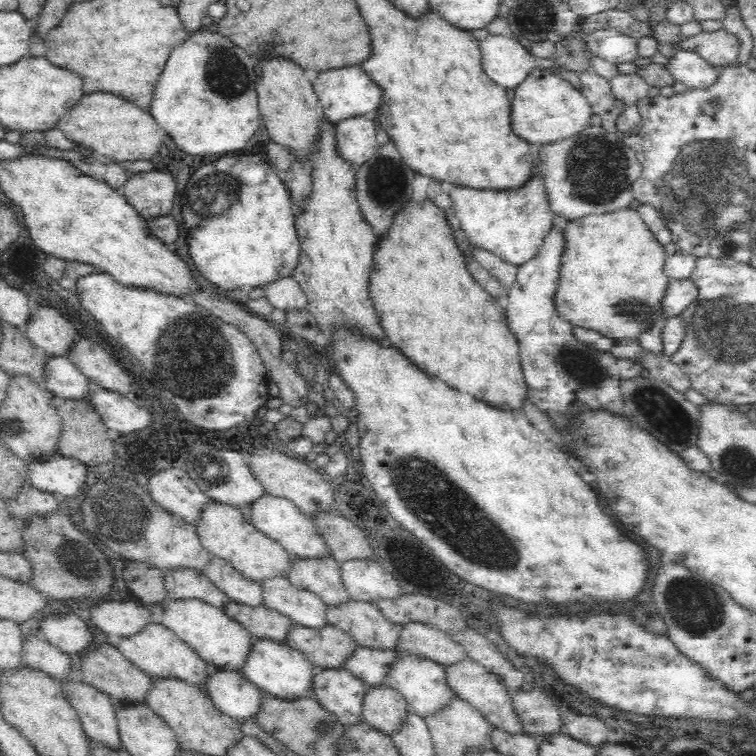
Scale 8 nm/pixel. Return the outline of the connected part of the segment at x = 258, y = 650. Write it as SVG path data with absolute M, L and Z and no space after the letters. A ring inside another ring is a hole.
M250 637L250 646L241 668L250 682L253 682L258 689L264 689L280 698L293 699L300 695L313 698L310 685L315 668L299 650L288 645L286 640Z

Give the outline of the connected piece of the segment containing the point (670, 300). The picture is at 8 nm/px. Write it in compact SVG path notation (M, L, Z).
M690 277L678 280L671 279L668 288L663 301L667 318L684 313L698 299L698 285Z

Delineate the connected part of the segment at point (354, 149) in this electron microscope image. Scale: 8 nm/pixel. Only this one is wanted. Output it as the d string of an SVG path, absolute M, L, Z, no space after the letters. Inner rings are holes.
M363 115L345 118L336 123L336 141L340 153L358 168L378 148L376 122Z

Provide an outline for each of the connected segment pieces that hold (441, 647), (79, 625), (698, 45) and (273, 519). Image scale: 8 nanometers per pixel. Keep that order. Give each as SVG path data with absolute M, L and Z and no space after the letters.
M405 622L401 625L402 630L397 638L396 649L422 655L444 667L466 657L464 647L436 627L424 622Z
M74 612L48 614L40 620L39 634L67 655L86 650L92 643L92 632Z
M719 29L712 32L701 31L700 33L682 38L681 41L670 43L670 48L676 50L698 51L702 58L710 61L712 65L722 69L726 63L734 60L740 52L740 38L730 34L727 30Z
M262 493L258 498L252 500L250 505L250 521L264 533L280 543L288 554L298 555L302 558L319 557L328 555L327 546L318 534L312 517L304 514L290 499L272 496Z

